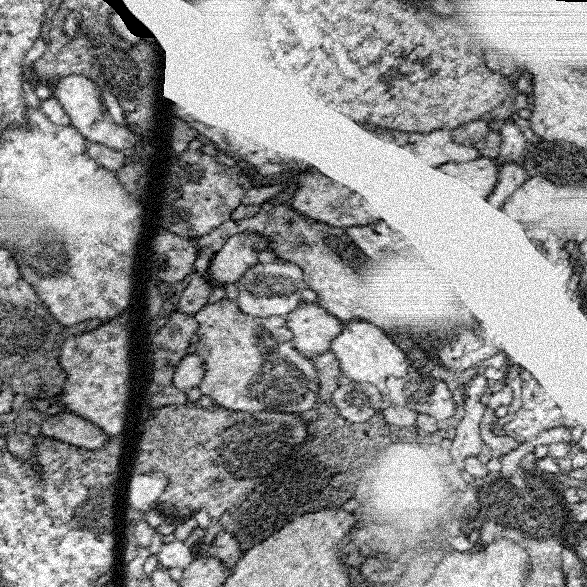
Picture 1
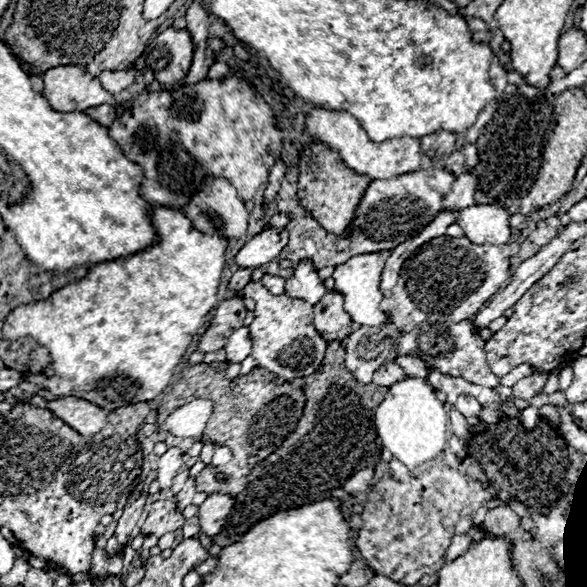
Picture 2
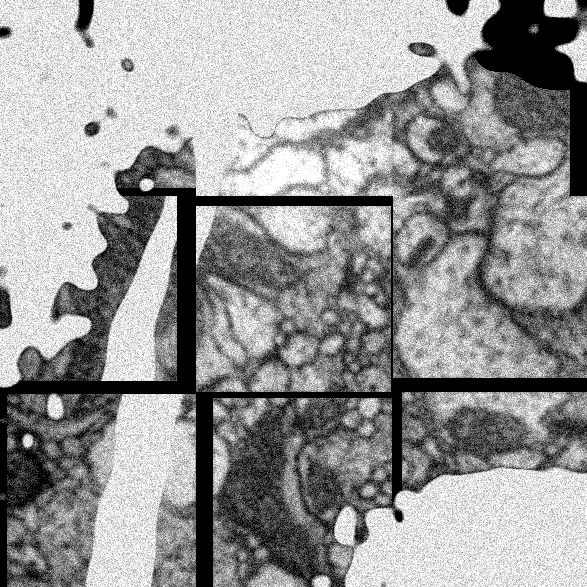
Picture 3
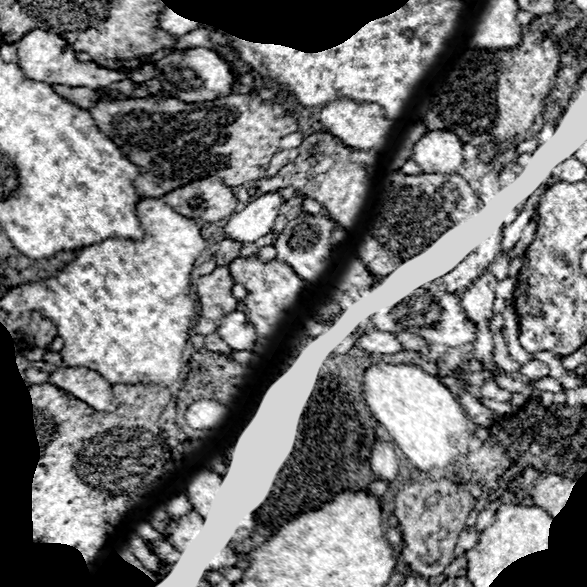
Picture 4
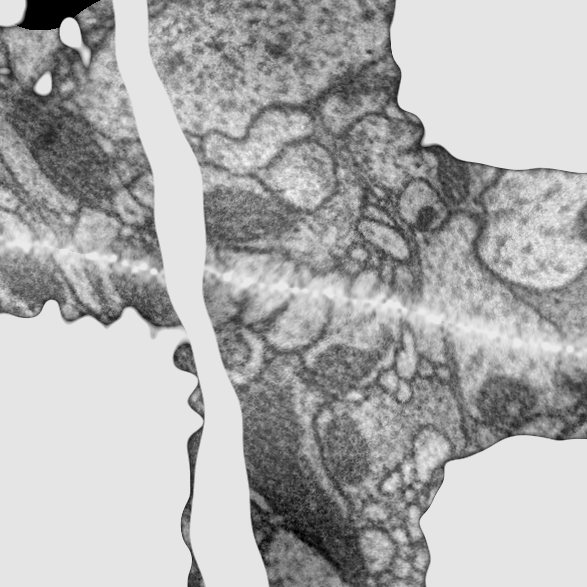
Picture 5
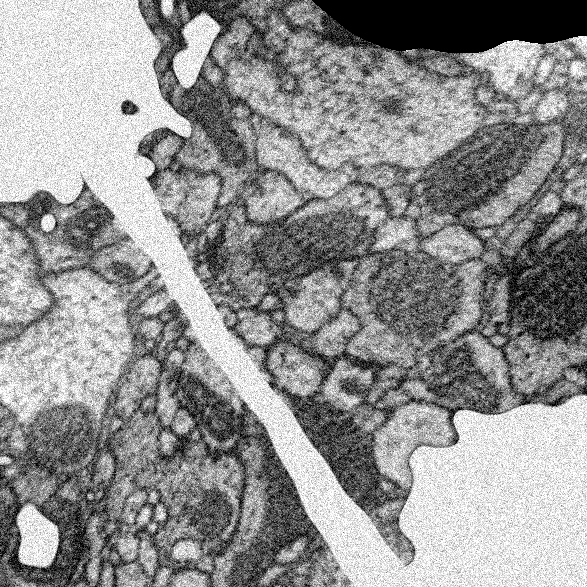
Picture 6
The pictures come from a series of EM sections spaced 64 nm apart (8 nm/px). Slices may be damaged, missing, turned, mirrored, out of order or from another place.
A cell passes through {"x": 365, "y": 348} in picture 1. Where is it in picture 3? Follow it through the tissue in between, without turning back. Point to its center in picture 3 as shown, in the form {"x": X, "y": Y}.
{"x": 256, "y": 323}

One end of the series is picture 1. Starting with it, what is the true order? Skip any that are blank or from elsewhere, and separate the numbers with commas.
1, 4, 2, 5, 3, 6

